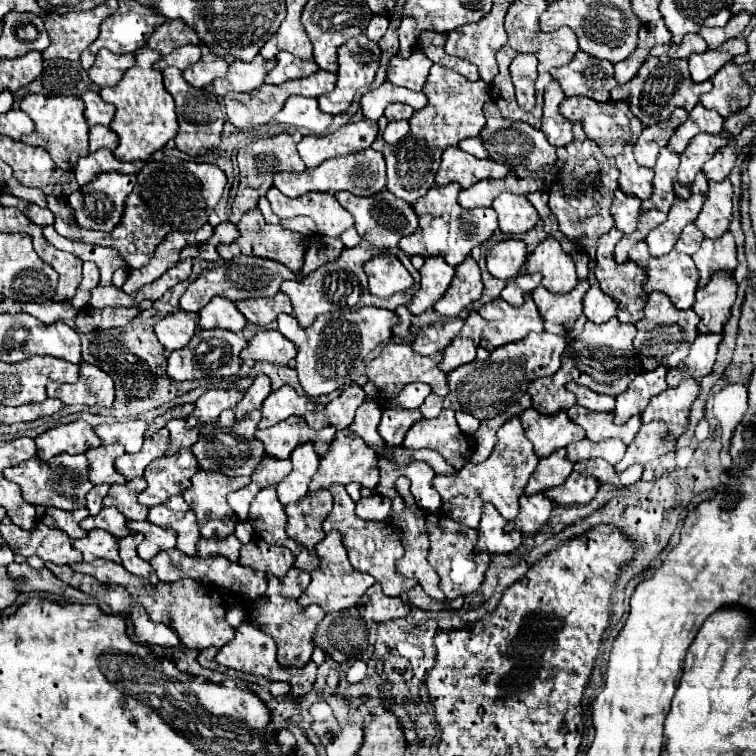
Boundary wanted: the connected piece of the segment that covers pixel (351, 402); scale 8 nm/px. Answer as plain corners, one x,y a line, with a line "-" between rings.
359,384
347,386
337,398
333,398
323,412
307,412
305,422
313,430
321,430
323,426
333,426
337,430
343,430
351,426
351,418
355,416
355,410
365,400
365,392

